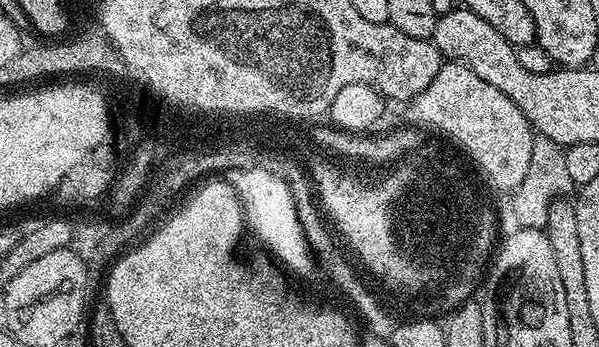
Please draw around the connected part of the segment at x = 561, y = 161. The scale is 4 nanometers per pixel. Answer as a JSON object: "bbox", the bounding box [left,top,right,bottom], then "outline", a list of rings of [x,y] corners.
{"bbox":[497,135,573,234],"outline":[[[545,135],[535,136],[532,141],[530,166],[522,183],[509,194],[497,212],[498,229],[501,234],[520,232],[522,228],[541,230],[547,226],[549,207],[553,199],[567,194],[573,188],[566,170],[563,148]]]}

